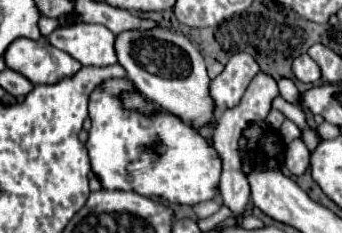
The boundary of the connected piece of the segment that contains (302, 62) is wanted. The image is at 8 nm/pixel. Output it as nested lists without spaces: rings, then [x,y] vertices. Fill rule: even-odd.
[[[309,55],[297,57],[291,65],[291,71],[293,71],[293,77],[299,79],[301,83],[319,83],[319,79],[321,79],[319,65]]]

